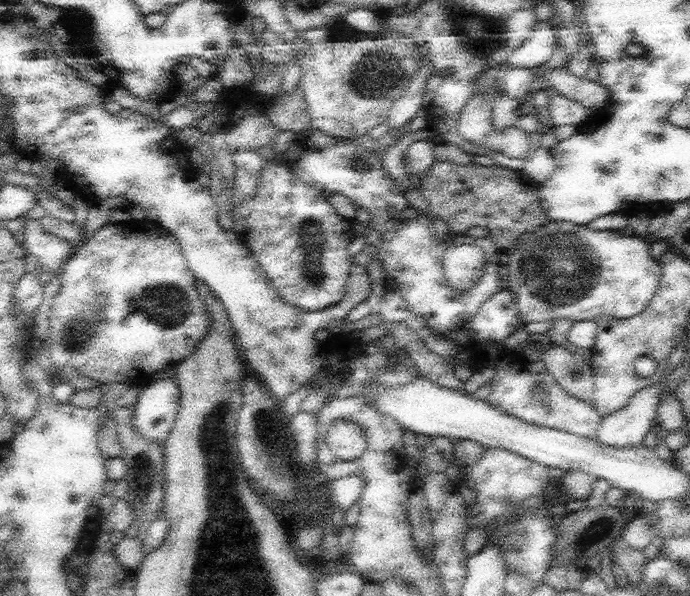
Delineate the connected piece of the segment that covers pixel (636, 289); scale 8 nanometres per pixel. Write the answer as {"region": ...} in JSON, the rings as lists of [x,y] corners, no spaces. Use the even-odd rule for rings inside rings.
{"region":[[[548,221],[530,232],[530,238],[519,241],[503,269],[509,279],[509,288],[516,295],[518,312],[526,323],[545,320],[570,319],[574,323],[606,315],[611,319],[625,319],[640,314],[658,290],[662,265],[651,255],[651,246],[643,237],[623,236],[622,232],[606,230],[597,232],[588,226],[570,222]]]}

